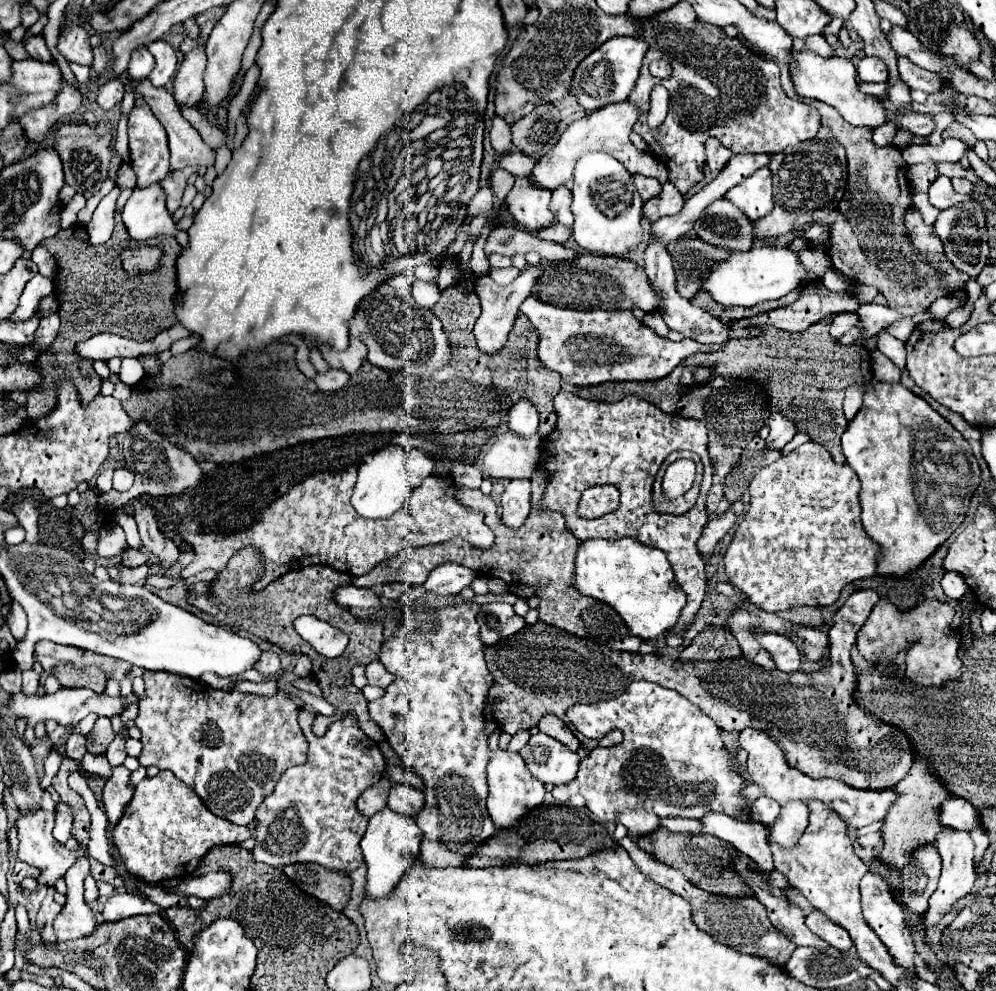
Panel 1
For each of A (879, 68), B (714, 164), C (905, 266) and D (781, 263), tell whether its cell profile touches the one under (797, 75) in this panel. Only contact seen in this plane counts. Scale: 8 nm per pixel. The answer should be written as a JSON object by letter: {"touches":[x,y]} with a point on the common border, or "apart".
{"A":{"touches":[855,73]},"B":"apart","C":{"touches":[824,102]},"D":"apart"}

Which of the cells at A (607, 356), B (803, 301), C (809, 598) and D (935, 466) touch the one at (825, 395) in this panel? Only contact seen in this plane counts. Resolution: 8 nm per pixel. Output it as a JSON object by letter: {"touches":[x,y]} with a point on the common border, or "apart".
{"A":{"touches":[706,352]},"B":{"touches":[793,331]},"C":{"touches":[828,451]},"D":{"touches":[841,445]}}

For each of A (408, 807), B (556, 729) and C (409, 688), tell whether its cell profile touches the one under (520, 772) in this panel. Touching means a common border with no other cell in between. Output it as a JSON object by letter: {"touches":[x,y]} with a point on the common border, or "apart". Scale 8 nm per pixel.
{"A":"apart","B":"apart","C":{"touches":[487,792]}}

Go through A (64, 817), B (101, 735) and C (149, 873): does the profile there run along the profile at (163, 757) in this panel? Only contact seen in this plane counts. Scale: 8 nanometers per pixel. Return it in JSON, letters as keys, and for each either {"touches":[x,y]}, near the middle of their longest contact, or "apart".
{"A":"apart","B":"apart","C":{"touches":[202,800]}}

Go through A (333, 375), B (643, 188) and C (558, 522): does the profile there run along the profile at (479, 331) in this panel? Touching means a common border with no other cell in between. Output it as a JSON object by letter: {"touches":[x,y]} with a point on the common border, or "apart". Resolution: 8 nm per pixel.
{"A":"apart","B":"apart","C":"apart"}

